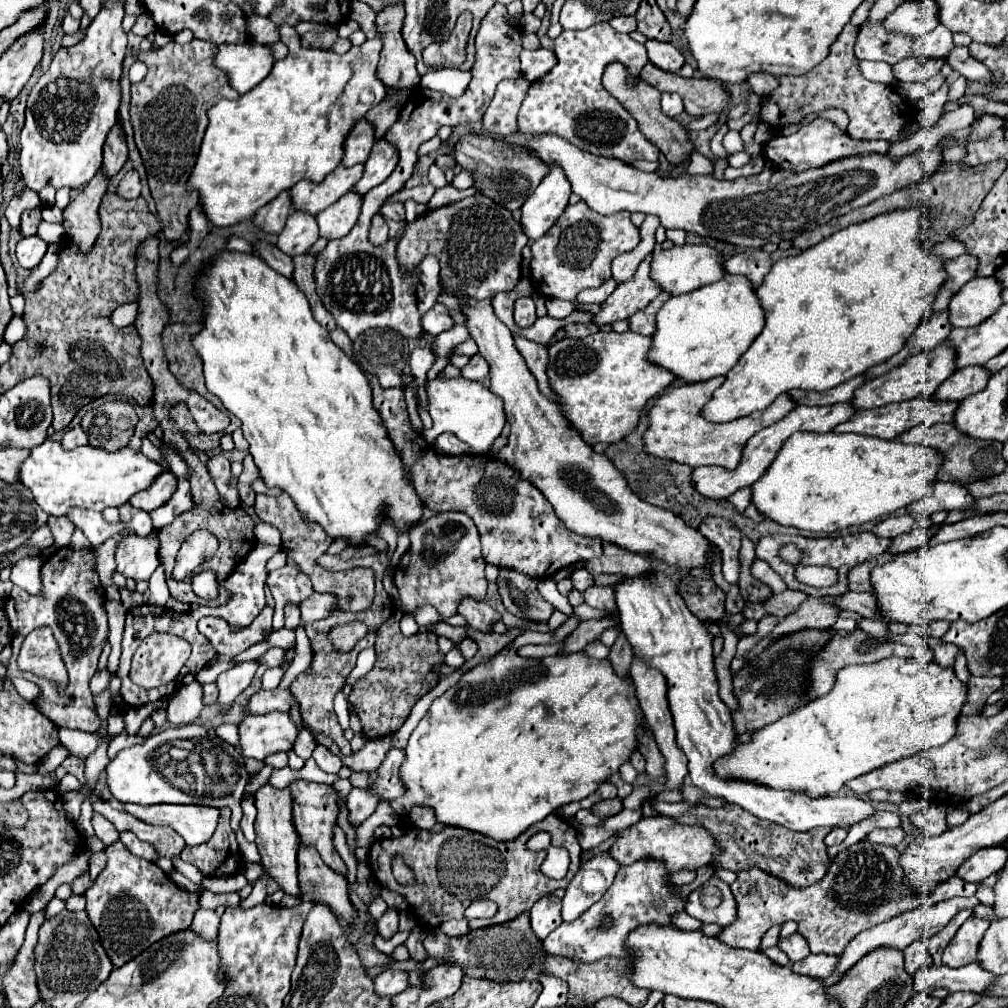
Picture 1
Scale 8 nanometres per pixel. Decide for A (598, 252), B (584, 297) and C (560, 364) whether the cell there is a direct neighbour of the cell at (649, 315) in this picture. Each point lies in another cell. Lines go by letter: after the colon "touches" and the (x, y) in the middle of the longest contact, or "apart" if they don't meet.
A: apart
B: apart
C: touches (640, 333)

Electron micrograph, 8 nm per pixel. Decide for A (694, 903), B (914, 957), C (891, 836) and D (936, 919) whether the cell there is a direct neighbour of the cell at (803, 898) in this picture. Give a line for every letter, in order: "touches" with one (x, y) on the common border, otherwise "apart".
A: touches (736, 907)
B: apart
C: touches (881, 843)
D: touches (903, 912)

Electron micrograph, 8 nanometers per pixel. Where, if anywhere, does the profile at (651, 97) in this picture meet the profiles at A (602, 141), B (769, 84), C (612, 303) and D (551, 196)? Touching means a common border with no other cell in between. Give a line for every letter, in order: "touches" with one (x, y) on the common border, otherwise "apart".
A: touches (622, 104)
B: apart
C: apart
D: apart

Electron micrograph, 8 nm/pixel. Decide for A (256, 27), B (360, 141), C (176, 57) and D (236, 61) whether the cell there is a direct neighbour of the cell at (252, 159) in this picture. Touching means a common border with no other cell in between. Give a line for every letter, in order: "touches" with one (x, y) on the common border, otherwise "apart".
A: touches (278, 32)
B: touches (346, 139)
C: touches (201, 144)
D: touches (259, 82)

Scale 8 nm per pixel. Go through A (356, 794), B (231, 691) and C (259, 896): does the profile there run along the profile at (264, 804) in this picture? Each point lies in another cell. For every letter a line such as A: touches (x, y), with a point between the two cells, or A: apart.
A: apart
B: apart
C: touches (266, 871)

